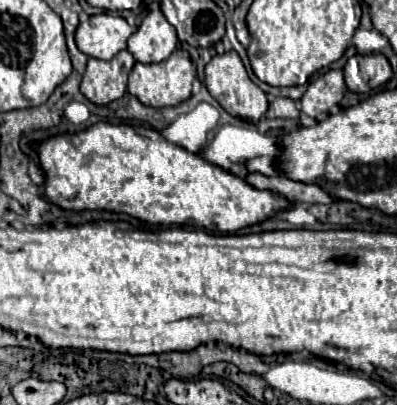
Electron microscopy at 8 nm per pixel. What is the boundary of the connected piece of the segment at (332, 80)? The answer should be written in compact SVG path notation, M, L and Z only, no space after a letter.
M329 70L327 74L313 80L307 88L307 92L301 98L301 112L309 118L315 118L321 112L327 112L331 106L339 104L345 92L343 84L343 72L341 70Z

